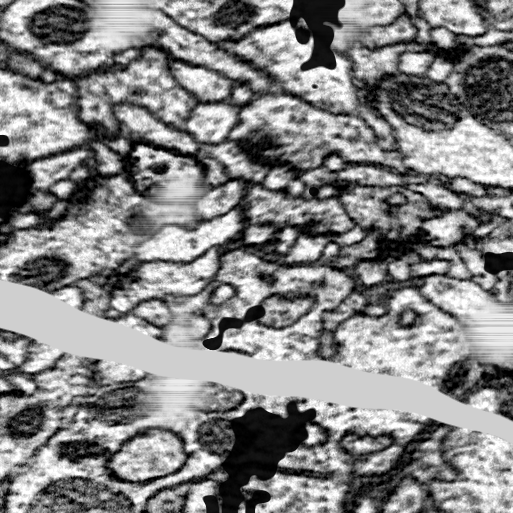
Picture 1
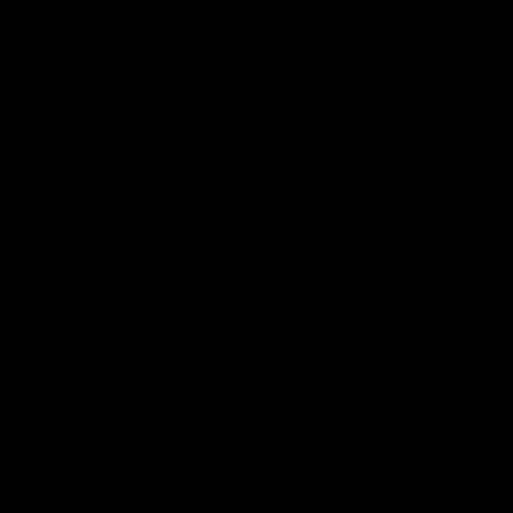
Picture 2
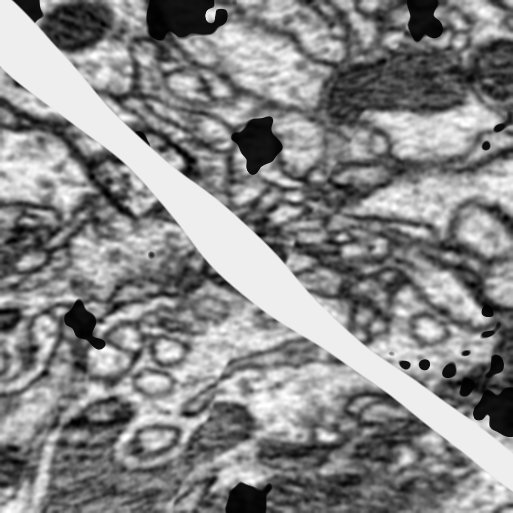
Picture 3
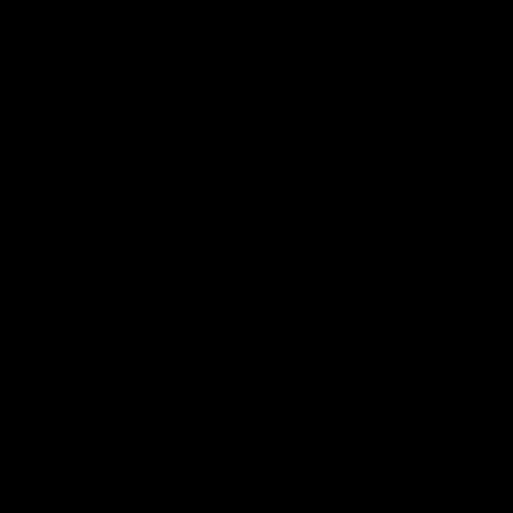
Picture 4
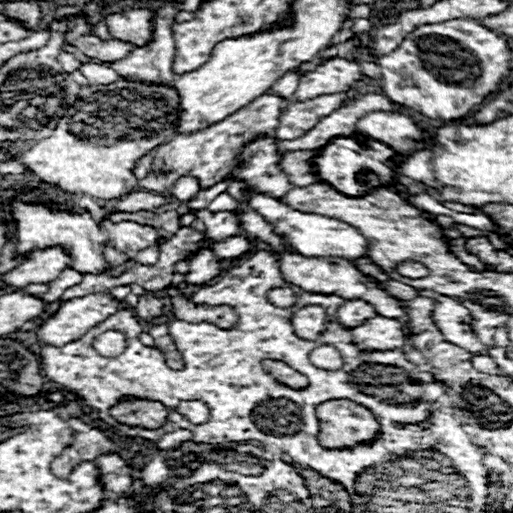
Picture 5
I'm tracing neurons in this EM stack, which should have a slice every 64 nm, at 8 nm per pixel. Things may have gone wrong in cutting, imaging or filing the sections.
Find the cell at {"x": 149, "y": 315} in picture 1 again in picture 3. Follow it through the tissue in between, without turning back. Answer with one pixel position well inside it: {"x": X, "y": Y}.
{"x": 128, "y": 337}

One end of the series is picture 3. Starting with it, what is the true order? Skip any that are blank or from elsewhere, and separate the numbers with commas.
3, 5, 1

